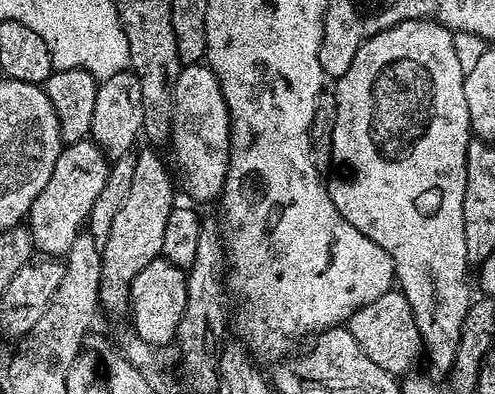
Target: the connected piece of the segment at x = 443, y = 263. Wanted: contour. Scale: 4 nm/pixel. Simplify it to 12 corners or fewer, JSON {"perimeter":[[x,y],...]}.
{"perimeter":[[404,20],[333,87],[336,212],[394,261],[425,361],[472,301],[454,31]]}

